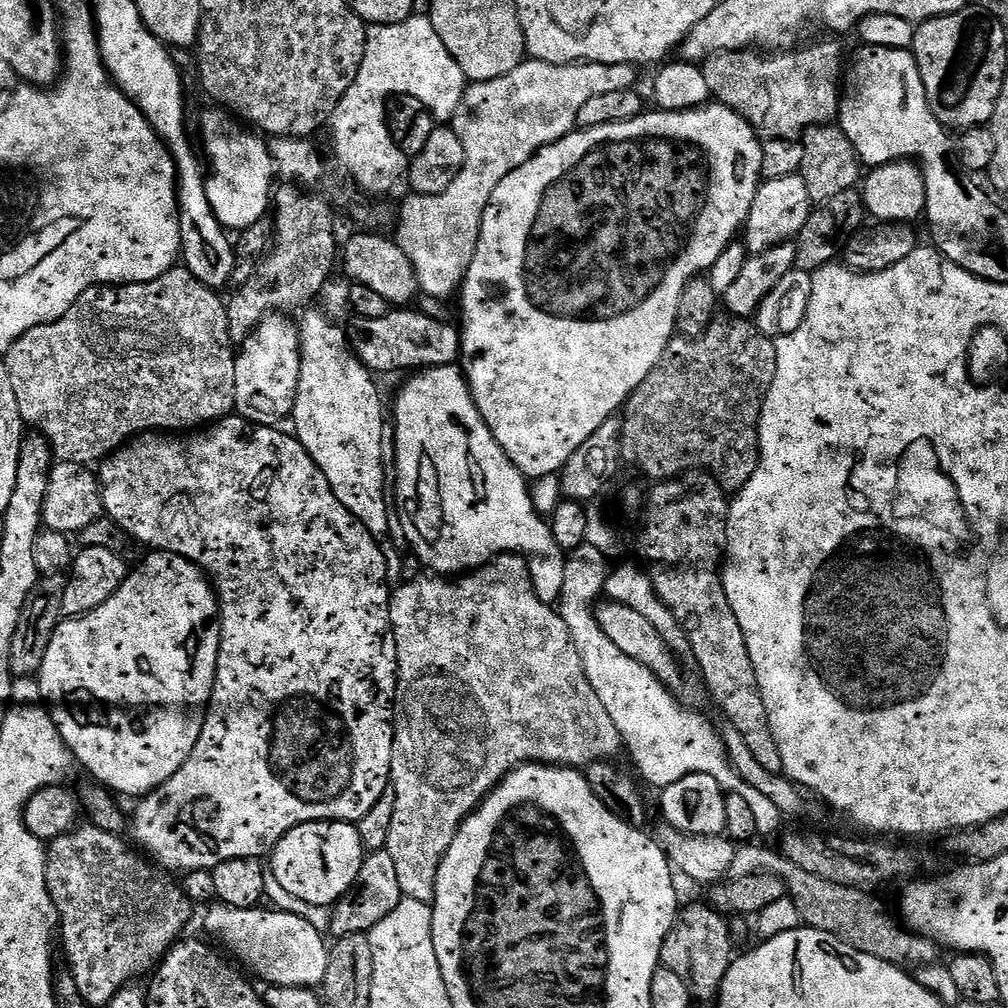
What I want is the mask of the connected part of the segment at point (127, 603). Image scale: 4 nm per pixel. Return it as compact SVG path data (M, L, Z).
M152 550L144 561L141 559L129 571L127 578L118 586L116 593L98 610L85 616L65 618L60 621L58 630L54 630L54 638L50 638L50 650L46 650L46 659L42 661L42 670L38 677L40 695L46 701L52 713L52 720L64 739L64 745L72 751L75 763L89 772L95 783L104 785L113 793L124 796L143 798L162 786L190 758L194 746L198 746L198 738L202 734L204 718L208 714L208 703L212 701L212 691L216 681L218 666L218 650L220 649L220 601L216 589L206 579L206 574L197 564L192 564L176 552Z

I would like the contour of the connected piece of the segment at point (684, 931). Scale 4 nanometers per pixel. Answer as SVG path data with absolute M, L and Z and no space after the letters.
M703 903L688 904L685 908L683 905L677 911L676 921L672 923L672 928L664 939L660 962L663 967L674 970L674 974L678 974L678 978L682 978L686 986L690 986L693 1001L712 1002L719 997L722 982L732 965L734 939L724 913L716 911L711 903Z

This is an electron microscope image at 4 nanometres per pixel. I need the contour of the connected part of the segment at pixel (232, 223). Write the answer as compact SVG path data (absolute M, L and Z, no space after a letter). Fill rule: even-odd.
M212 106L201 118L200 132L204 135L204 148L208 151L207 163L210 165L210 175L206 180L208 197L218 222L222 222L229 230L243 230L265 219L267 212L264 211L267 208L269 211L274 196L271 147L255 131L245 127L235 115L216 106Z

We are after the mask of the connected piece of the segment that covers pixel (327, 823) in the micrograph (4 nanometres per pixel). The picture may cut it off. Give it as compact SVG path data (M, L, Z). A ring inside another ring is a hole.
M315 820L309 824L300 824L276 843L276 847L270 853L270 861L272 860L270 875L278 878L278 886L282 886L286 894L302 902L310 902L314 906L331 909L350 890L350 886L354 886L362 870L365 855L362 838L359 837L359 830L355 823L343 820Z

